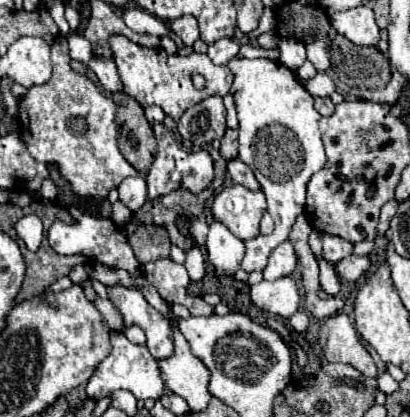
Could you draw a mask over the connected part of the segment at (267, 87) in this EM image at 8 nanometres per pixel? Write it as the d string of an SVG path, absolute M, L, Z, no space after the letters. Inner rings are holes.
M230 59L228 67L234 73L230 93L238 111L238 159L242 159L256 175L268 201L268 213L276 227L272 235L258 235L246 241L246 255L242 261L244 271L262 271L268 263L270 251L288 239L294 219L304 213L306 183L326 165L324 145L320 139L314 97L304 89L298 77L280 61L272 59Z

